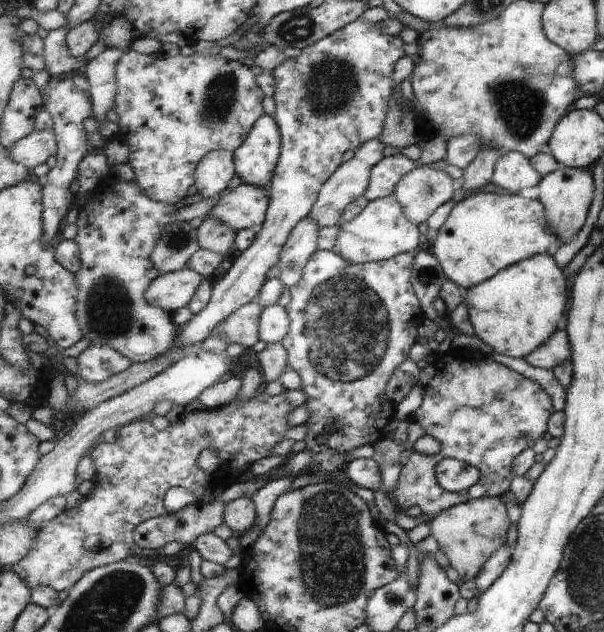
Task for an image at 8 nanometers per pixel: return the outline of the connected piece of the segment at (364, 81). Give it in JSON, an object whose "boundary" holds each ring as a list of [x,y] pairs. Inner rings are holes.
{"boundary":[[[358,18],[339,32],[302,50],[296,57],[289,57],[273,70],[277,82],[274,117],[282,134],[282,157],[270,184],[266,220],[263,226],[257,229],[255,242],[245,252],[235,255],[228,272],[214,283],[214,291],[205,310],[194,316],[189,324],[180,328],[179,338],[175,340],[170,350],[186,348],[191,344],[200,346],[211,336],[215,326],[227,320],[241,306],[257,300],[263,285],[267,282],[267,272],[273,266],[278,266],[295,226],[314,209],[322,186],[344,163],[345,152],[355,151],[366,142],[378,139],[382,135],[389,114],[389,102],[393,98],[394,68],[404,56],[405,42],[398,35],[385,34],[385,28],[380,21],[369,22]]]}

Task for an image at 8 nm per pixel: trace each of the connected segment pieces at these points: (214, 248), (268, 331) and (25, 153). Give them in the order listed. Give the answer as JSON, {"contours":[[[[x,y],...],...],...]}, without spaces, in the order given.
{"contours":[[[[205,217],[199,226],[197,238],[203,250],[211,250],[215,254],[226,256],[233,253],[237,233],[233,228],[221,224],[219,220]]],[[[279,304],[264,307],[259,320],[259,336],[266,343],[282,342],[287,338],[291,326],[289,312]]],[[[34,131],[19,140],[8,152],[15,163],[31,170],[46,164],[49,158],[58,154],[58,142],[53,131]]]]}

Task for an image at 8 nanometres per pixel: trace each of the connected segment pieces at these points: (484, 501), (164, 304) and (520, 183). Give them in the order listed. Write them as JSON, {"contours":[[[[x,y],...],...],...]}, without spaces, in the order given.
{"contours":[[[[485,497],[455,505],[435,516],[429,522],[431,534],[439,542],[439,548],[464,582],[475,580],[489,558],[503,548],[509,532],[509,510],[498,497]]],[[[191,269],[165,273],[149,286],[147,302],[175,313],[188,306],[203,280],[205,280],[203,274]]],[[[521,152],[503,154],[497,161],[492,182],[511,193],[517,194],[524,188],[533,188],[542,181],[542,176]]]]}

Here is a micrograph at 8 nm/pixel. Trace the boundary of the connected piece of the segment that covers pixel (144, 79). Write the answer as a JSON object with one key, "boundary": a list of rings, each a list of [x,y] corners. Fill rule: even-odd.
{"boundary":[[[129,50],[119,60],[116,67],[116,84],[118,87],[118,94],[115,100],[113,111],[119,116],[117,125],[119,132],[123,134],[123,140],[129,147],[129,164],[134,171],[133,178],[139,188],[143,190],[143,194],[147,194],[149,198],[155,199],[157,202],[165,202],[173,204],[173,206],[180,206],[183,200],[187,197],[187,190],[196,184],[196,170],[199,162],[202,161],[207,154],[215,152],[215,150],[227,150],[227,152],[235,152],[247,140],[247,136],[251,134],[255,122],[263,116],[264,106],[263,101],[265,93],[262,87],[259,86],[257,76],[251,72],[250,63],[248,61],[234,61],[224,58],[220,55],[201,56],[190,55],[182,56],[180,54],[173,57],[163,57],[160,53],[157,54],[139,54],[134,50]]]}

